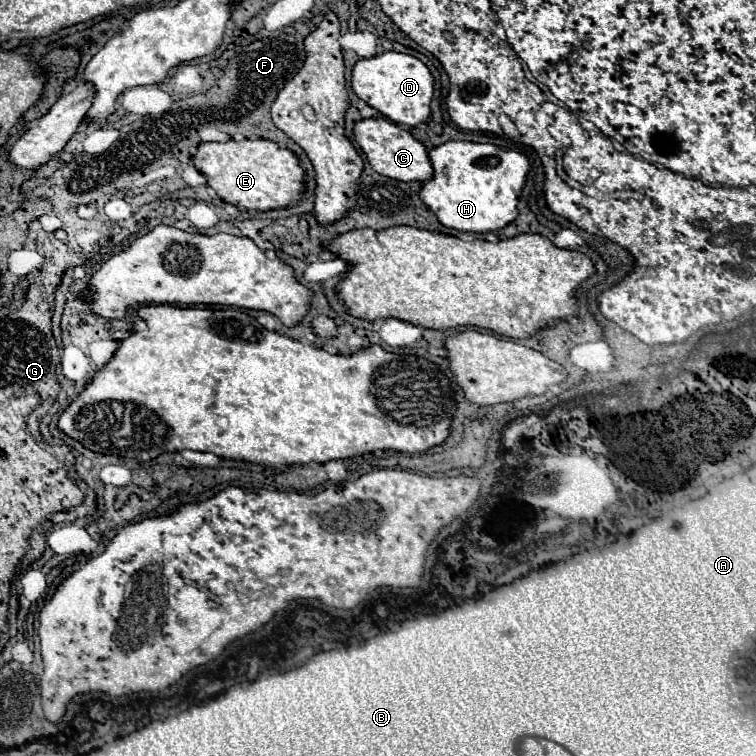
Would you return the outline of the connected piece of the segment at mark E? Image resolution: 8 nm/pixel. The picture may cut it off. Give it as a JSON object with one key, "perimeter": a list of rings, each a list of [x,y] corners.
{"perimeter":[[[271,140],[203,142],[197,148],[193,162],[223,202],[247,212],[287,208],[299,202],[305,192],[305,170],[301,168],[299,158]]]}

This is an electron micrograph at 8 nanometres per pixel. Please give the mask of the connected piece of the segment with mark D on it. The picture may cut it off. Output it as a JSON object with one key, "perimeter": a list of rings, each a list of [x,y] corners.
{"perimeter":[[[385,52],[367,60],[359,60],[353,68],[351,78],[353,92],[371,108],[379,110],[385,118],[403,126],[417,126],[431,118],[433,98],[433,76],[429,68],[415,56]]]}

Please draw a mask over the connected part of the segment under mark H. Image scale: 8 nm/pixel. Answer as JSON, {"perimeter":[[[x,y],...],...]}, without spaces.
{"perimeter":[[[445,142],[429,152],[431,164],[433,164],[433,178],[427,180],[419,192],[419,198],[435,212],[439,222],[447,228],[459,230],[459,232],[497,232],[511,224],[517,216],[517,204],[519,196],[525,188],[527,174],[531,170],[529,158],[523,152],[517,150],[505,150],[495,144],[477,144],[477,142]]]}

